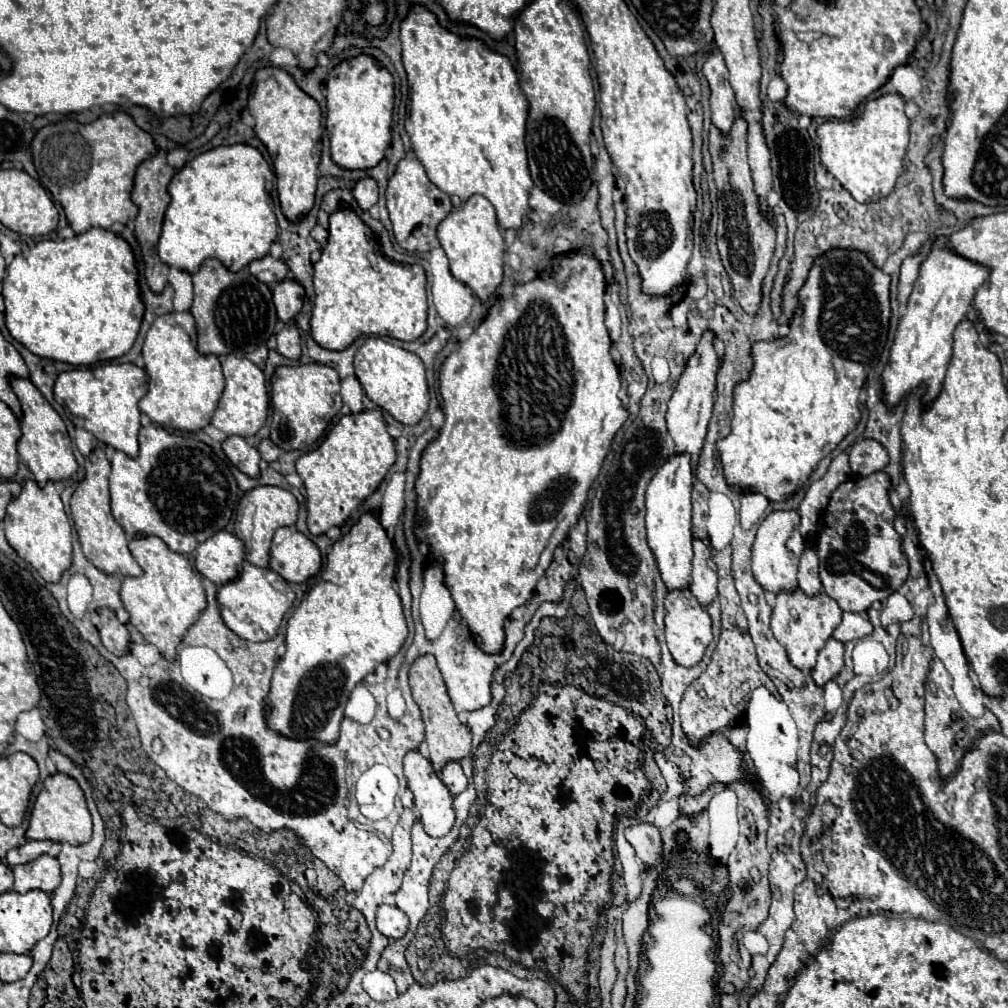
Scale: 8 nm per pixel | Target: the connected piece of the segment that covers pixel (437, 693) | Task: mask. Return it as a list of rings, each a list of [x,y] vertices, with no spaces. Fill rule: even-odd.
[[[424,654],[420,658],[414,660],[414,664],[410,666],[408,672],[410,678],[410,688],[412,688],[412,696],[416,700],[416,704],[422,710],[422,718],[426,724],[426,742],[430,746],[430,760],[434,770],[438,772],[440,766],[444,766],[444,762],[448,760],[460,760],[464,756],[470,754],[470,740],[472,734],[468,730],[468,726],[464,726],[452,706],[448,688],[444,686],[444,678],[436,666],[436,658],[432,654]]]

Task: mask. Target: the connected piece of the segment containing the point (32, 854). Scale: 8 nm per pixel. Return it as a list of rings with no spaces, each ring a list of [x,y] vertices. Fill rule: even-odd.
[[[28,840],[26,844],[18,846],[18,848],[12,848],[6,856],[6,862],[10,866],[18,866],[18,864],[26,864],[42,854],[46,854],[52,846],[52,840]]]

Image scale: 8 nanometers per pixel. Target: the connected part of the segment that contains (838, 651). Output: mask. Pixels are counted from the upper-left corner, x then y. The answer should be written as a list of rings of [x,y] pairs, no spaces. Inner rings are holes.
[[[830,638],[824,648],[818,652],[818,662],[812,668],[812,678],[818,686],[824,686],[828,680],[836,678],[842,670],[842,656],[844,656],[844,642]]]

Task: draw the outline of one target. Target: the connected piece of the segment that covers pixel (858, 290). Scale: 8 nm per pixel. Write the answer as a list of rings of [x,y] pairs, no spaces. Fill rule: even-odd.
[[[830,248],[822,256],[818,256],[808,272],[808,278],[804,286],[798,292],[798,306],[796,312],[792,314],[790,320],[790,334],[772,342],[760,342],[760,348],[752,348],[754,354],[754,370],[750,378],[742,384],[736,386],[734,394],[734,418],[732,418],[732,432],[718,442],[718,452],[720,452],[720,462],[724,466],[724,476],[730,486],[740,486],[742,490],[752,490],[752,492],[762,492],[768,500],[784,500],[784,496],[796,492],[812,474],[816,464],[826,458],[842,440],[846,434],[850,434],[860,420],[860,390],[870,374],[870,370],[880,362],[880,354],[886,346],[888,340],[888,330],[890,330],[890,274],[882,272],[866,252],[862,250],[842,250],[842,248]]]

